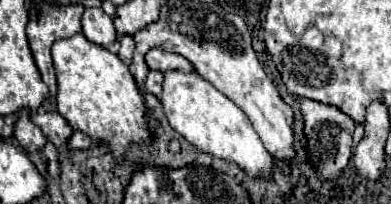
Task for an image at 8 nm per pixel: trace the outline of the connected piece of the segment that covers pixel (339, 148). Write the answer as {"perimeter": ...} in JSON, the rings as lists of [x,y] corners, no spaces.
{"perimeter":[[[307,98],[299,100],[299,110],[303,118],[303,134],[307,140],[305,148],[307,148],[309,164],[315,168],[321,182],[331,182],[339,178],[351,158],[351,144],[353,144],[351,134],[355,130],[355,122],[349,116],[345,116],[341,110],[337,110],[335,106],[327,106]]]}

